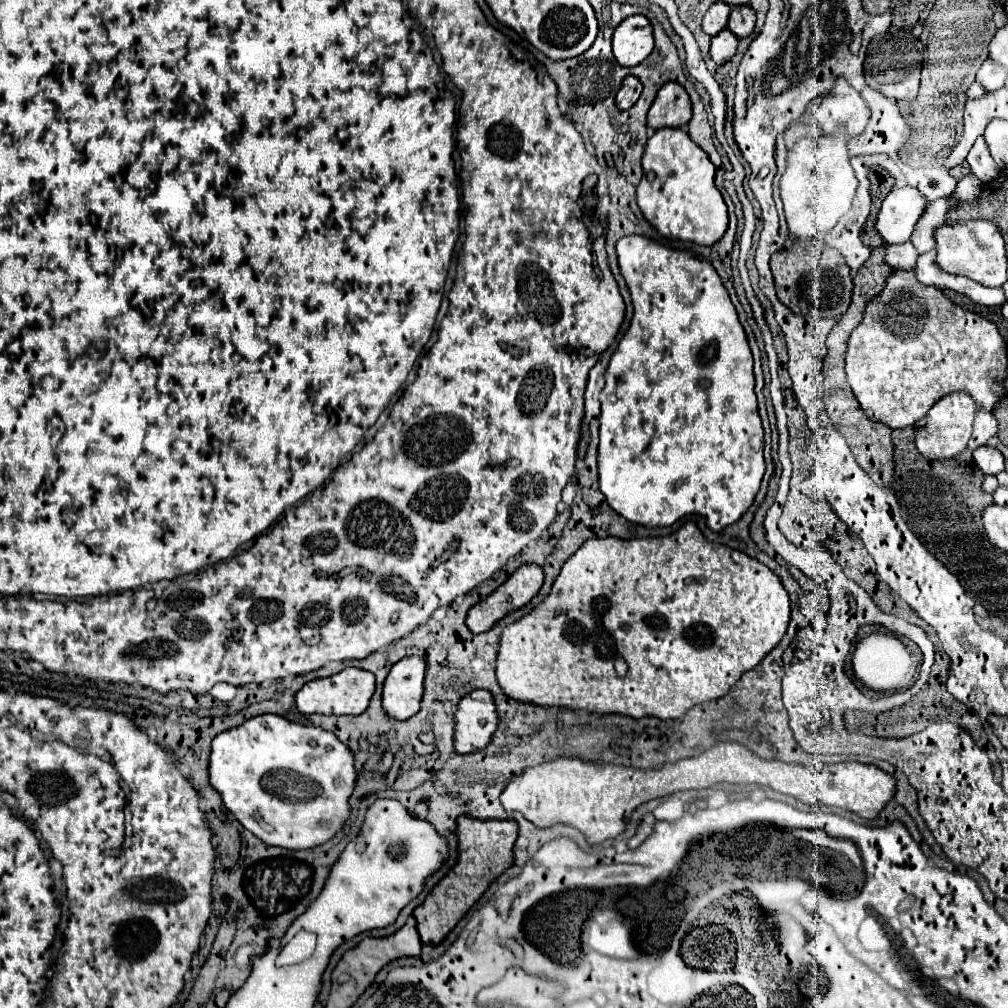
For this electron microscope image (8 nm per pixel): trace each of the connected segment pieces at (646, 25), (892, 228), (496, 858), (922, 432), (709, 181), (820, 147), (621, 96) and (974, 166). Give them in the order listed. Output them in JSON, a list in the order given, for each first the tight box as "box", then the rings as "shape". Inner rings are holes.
[{"box":[614,14,654,66],"shape":[[[636,14],[622,20],[622,24],[614,30],[614,56],[622,66],[640,64],[654,48],[652,26],[646,16]]]},{"box":[876,186,926,244],"shape":[[[910,186],[894,188],[882,202],[876,218],[876,230],[886,244],[902,244],[910,240],[920,214],[924,212],[926,198]]]},{"box":[414,818,518,944],"shape":[[[476,818],[458,820],[458,842],[460,860],[454,870],[450,870],[430,892],[430,896],[414,910],[416,928],[424,944],[440,944],[448,932],[462,920],[462,916],[480,900],[492,880],[496,880],[514,862],[514,842],[518,838],[518,824],[514,820],[488,820],[480,822]]]},{"box":[916,392,976,460],"shape":[[[952,392],[944,398],[940,398],[916,426],[916,448],[928,460],[954,458],[962,450],[966,450],[966,446],[968,446],[974,416],[976,416],[976,402],[968,394]]]},{"box":[636,128,728,246],"shape":[[[662,128],[656,130],[646,144],[644,158],[644,178],[636,188],[638,206],[644,218],[668,238],[688,240],[702,246],[712,246],[728,228],[728,212],[722,200],[722,194],[714,186],[716,166],[710,162],[708,154],[696,146],[684,130]],[[648,174],[654,174],[654,180],[648,180]]]},{"box":[780,128,856,238],"shape":[[[840,128],[834,136],[822,136],[818,140],[800,138],[796,146],[788,150],[788,166],[780,178],[780,198],[784,202],[788,232],[796,238],[824,238],[852,204],[856,176],[842,132]]]},{"box":[616,76,642,110],"shape":[[[626,76],[624,82],[622,82],[622,88],[616,96],[616,106],[620,110],[628,110],[636,104],[636,100],[640,98],[640,92],[642,92],[642,84],[636,76]]]},{"box":[966,138,1000,184],"shape":[[[978,138],[978,140],[976,140],[976,144],[972,146],[966,162],[968,162],[968,166],[970,166],[970,172],[972,172],[980,182],[988,184],[988,182],[992,182],[992,180],[998,178],[1000,168],[998,168],[998,164],[992,160],[984,138]]]}]

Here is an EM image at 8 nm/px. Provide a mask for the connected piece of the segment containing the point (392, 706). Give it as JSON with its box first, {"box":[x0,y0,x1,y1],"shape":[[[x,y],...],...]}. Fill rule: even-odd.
{"box":[382,656,426,720],"shape":[[[420,656],[402,658],[392,666],[382,692],[382,706],[388,716],[396,720],[408,720],[420,710],[424,676],[426,660]]]}

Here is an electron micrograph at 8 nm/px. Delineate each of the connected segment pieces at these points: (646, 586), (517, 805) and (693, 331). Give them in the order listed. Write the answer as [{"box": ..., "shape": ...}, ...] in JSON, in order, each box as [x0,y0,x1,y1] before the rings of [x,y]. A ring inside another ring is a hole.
[{"box":[496,522,790,720],"shape":[[[686,522],[678,532],[662,538],[634,538],[634,540],[622,540],[614,536],[592,538],[584,542],[580,550],[566,560],[562,572],[552,584],[550,596],[528,616],[504,628],[500,640],[500,652],[496,660],[496,678],[502,690],[510,698],[524,704],[536,704],[542,708],[556,706],[556,708],[570,708],[570,710],[586,710],[588,714],[598,714],[598,716],[622,714],[632,718],[656,716],[660,720],[670,720],[670,718],[678,720],[692,706],[724,696],[746,670],[754,668],[772,648],[778,646],[778,642],[786,634],[788,622],[790,622],[790,600],[780,578],[768,566],[746,556],[744,552],[708,542],[694,522]],[[616,658],[622,658],[628,666],[624,676],[618,676],[614,670]]]},{"box":[500,742,896,844],"shape":[[[718,742],[698,758],[686,758],[676,764],[666,764],[666,768],[654,770],[634,770],[614,764],[596,766],[578,758],[556,758],[532,766],[520,774],[520,778],[514,778],[502,792],[500,800],[506,812],[522,812],[524,818],[538,828],[568,824],[580,830],[588,844],[600,844],[608,838],[620,836],[630,820],[630,812],[634,812],[640,804],[680,790],[710,788],[720,782],[768,786],[812,806],[852,810],[866,820],[878,818],[878,814],[886,808],[896,792],[896,780],[876,766],[860,762],[814,766],[786,764],[780,760],[758,758],[738,742]]]},{"box":[598,236,764,532],"shape":[[[624,236],[624,238],[620,238],[618,240],[618,244],[616,244],[616,252],[618,252],[618,264],[620,264],[620,270],[622,270],[622,276],[624,276],[624,280],[626,280],[626,284],[628,284],[628,288],[630,288],[630,294],[632,294],[632,304],[634,304],[634,318],[632,318],[632,324],[630,324],[630,328],[628,328],[628,332],[626,332],[626,336],[620,340],[620,344],[618,344],[618,348],[616,348],[616,352],[612,354],[612,360],[610,360],[610,366],[608,366],[608,370],[606,370],[606,374],[604,374],[604,378],[606,378],[606,386],[604,386],[604,390],[602,390],[602,394],[600,394],[600,444],[598,444],[598,472],[600,472],[600,490],[602,490],[602,494],[606,496],[606,500],[608,500],[608,504],[620,514],[620,516],[624,516],[626,520],[630,520],[630,522],[634,522],[634,524],[642,524],[642,526],[670,526],[670,524],[674,524],[678,518],[682,518],[682,516],[686,516],[686,514],[700,514],[700,516],[704,516],[706,518],[706,522],[708,522],[708,528],[712,528],[714,532],[720,532],[722,528],[726,528],[726,526],[730,526],[730,524],[734,524],[748,508],[750,508],[750,504],[754,502],[754,496],[756,496],[756,492],[758,492],[758,488],[760,488],[760,482],[762,482],[762,476],[764,476],[764,456],[762,456],[762,442],[764,442],[764,432],[762,432],[762,424],[760,424],[760,416],[758,416],[758,402],[756,402],[756,394],[754,394],[754,374],[752,374],[752,354],[750,354],[750,348],[748,348],[748,340],[746,340],[746,334],[744,334],[744,328],[742,328],[742,324],[740,324],[740,320],[738,320],[738,314],[736,314],[736,310],[734,310],[734,306],[732,306],[732,302],[730,302],[730,296],[728,296],[728,292],[726,292],[726,288],[722,286],[722,280],[720,280],[720,276],[716,276],[716,270],[712,268],[712,264],[708,264],[708,260],[704,260],[704,258],[698,258],[696,254],[692,254],[690,250],[670,250],[670,248],[666,248],[664,244],[658,244],[658,242],[654,242],[654,240],[648,240],[648,238],[644,238],[644,236]]]}]

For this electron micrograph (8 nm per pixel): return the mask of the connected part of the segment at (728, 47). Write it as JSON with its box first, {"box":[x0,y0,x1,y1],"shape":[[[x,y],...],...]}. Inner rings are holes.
{"box":[710,28,738,64],"shape":[[[724,28],[720,34],[716,34],[712,38],[712,46],[710,46],[710,58],[716,62],[716,64],[724,64],[728,62],[734,52],[736,52],[736,44],[738,44],[738,38],[728,30]]]}

